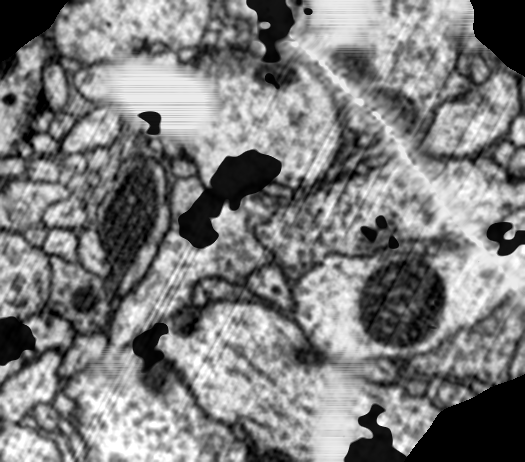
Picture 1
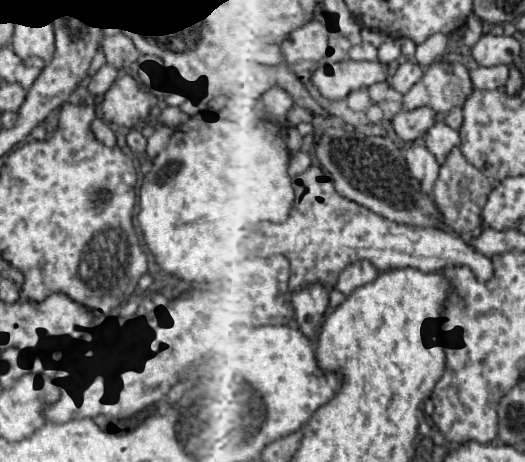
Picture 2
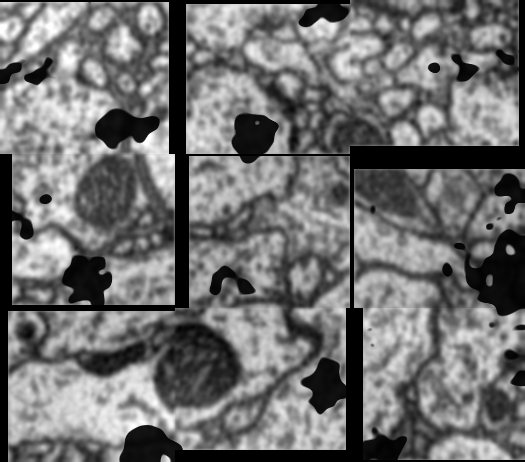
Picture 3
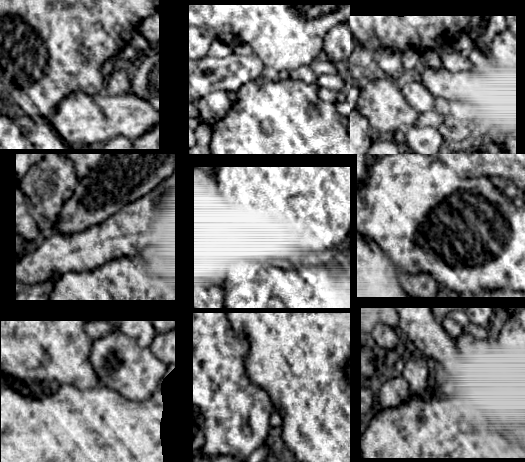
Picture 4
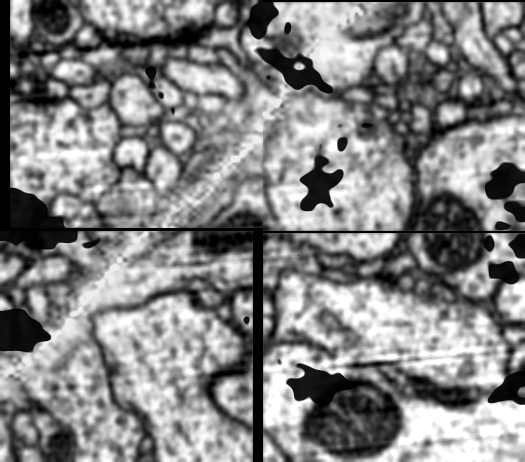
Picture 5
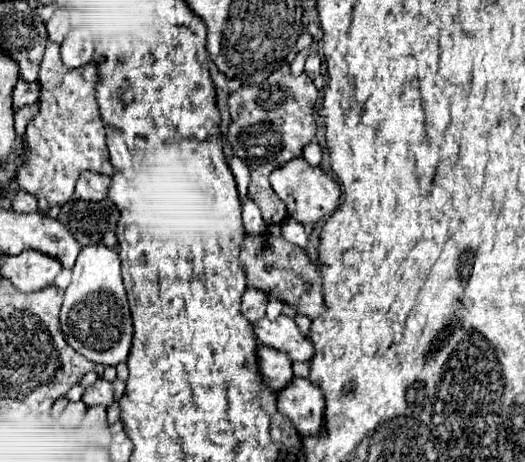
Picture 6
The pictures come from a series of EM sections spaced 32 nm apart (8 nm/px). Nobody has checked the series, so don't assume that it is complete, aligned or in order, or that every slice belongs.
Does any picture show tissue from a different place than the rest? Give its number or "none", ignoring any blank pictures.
6

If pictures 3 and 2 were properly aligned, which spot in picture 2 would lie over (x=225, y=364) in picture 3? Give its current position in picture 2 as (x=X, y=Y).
(x=257, y=404)

